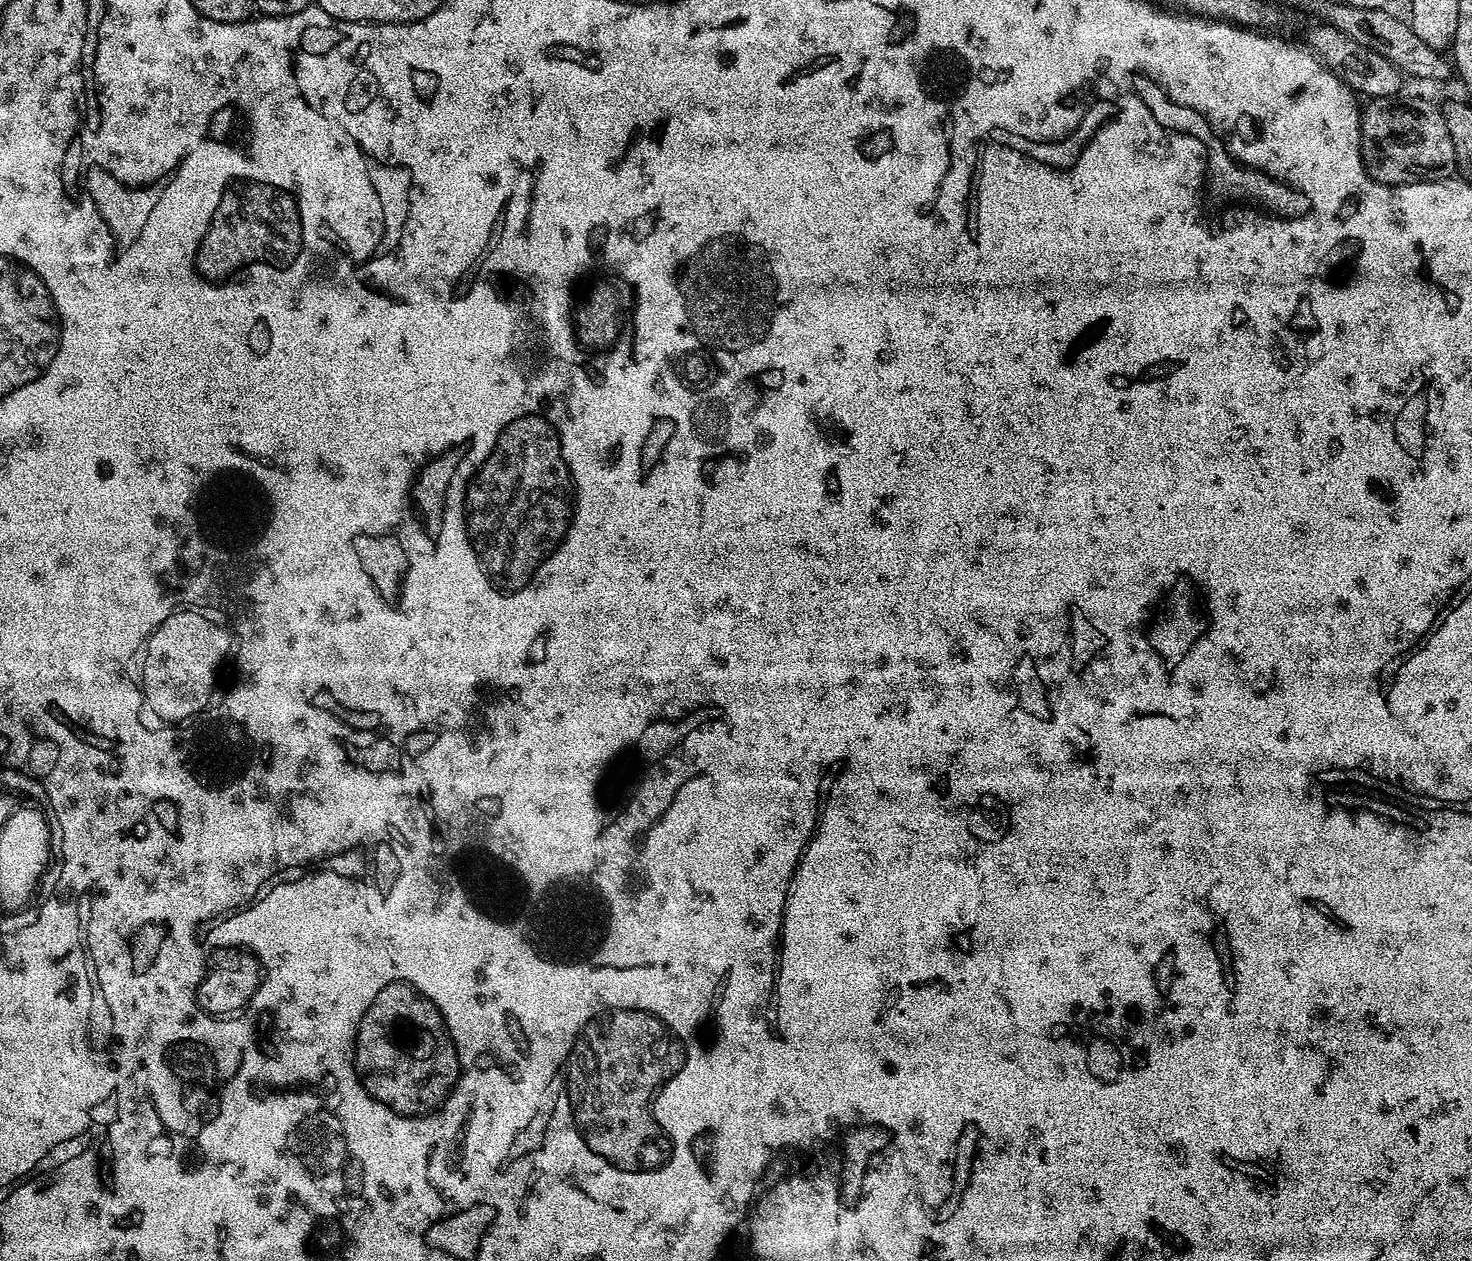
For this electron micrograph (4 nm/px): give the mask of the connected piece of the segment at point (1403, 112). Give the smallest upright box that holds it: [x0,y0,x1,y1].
[1360,102,1456,188]

